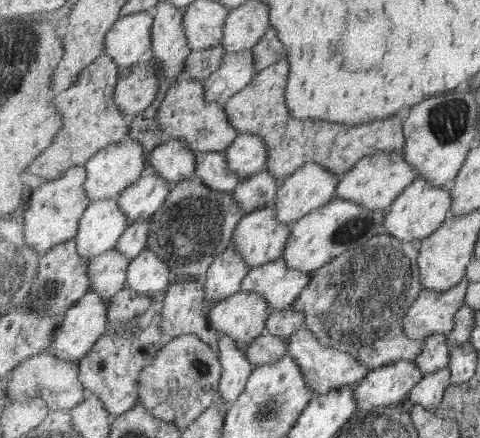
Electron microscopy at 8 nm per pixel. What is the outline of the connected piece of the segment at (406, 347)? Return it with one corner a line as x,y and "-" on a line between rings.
401,320
393,324
394,328
386,332
373,348
363,348
357,360
370,371
390,365
399,360
416,361
423,353
425,340
412,339
402,327

